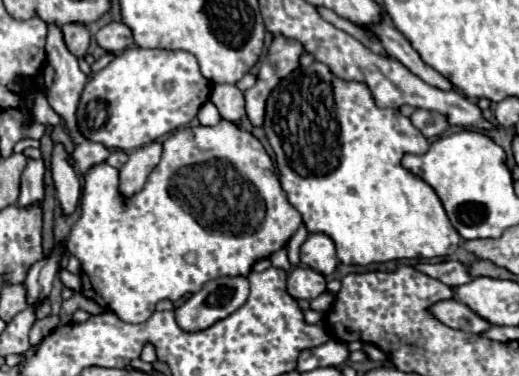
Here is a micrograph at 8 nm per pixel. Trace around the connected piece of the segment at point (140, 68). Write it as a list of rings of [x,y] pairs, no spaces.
[[[126,48],[118,54],[104,70],[100,70],[82,90],[80,104],[76,110],[78,130],[90,142],[100,142],[108,150],[136,150],[144,144],[150,144],[180,126],[190,124],[196,118],[200,104],[204,104],[210,96],[212,82],[200,74],[198,62],[190,52],[184,50],[146,50],[146,48]]]

